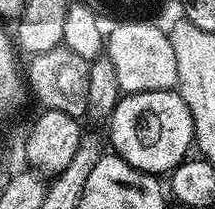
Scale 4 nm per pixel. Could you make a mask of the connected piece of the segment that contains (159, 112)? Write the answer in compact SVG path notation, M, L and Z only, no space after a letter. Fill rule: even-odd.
M176 90L128 92L108 117L108 144L124 162L151 174L169 174L187 159L194 143L192 114ZM114 147L114 148L112 148ZM163 172L163 173L162 173Z

